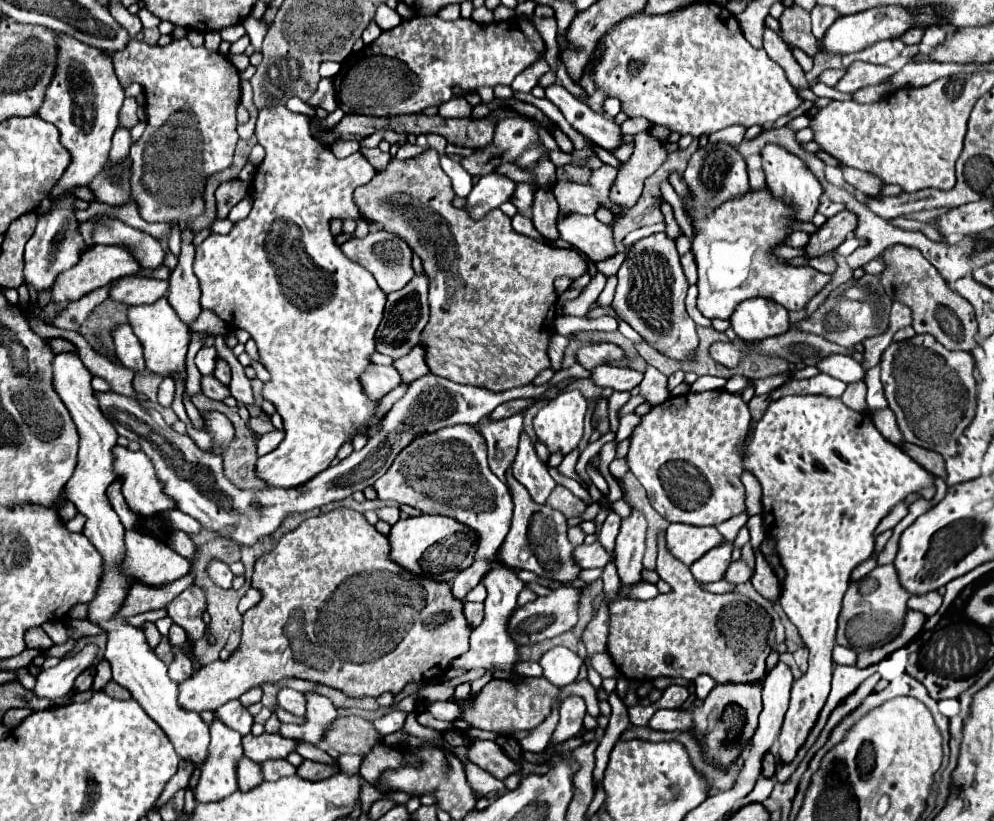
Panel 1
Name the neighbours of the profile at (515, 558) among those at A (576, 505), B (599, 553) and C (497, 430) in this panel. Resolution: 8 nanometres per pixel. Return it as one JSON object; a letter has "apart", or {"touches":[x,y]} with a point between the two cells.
{"A":{"touches":[556,510]},"B":{"touches":[573,560]},"C":{"touches":[505,473]}}

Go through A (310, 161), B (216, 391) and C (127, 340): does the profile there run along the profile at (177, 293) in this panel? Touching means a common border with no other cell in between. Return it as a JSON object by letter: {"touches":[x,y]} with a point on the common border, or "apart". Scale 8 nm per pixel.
{"A":{"touches":[197,280]},"B":"apart","C":"apart"}

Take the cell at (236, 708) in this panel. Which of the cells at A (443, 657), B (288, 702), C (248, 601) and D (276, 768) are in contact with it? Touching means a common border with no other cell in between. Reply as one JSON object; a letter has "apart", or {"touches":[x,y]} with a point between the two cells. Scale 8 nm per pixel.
{"A":{"touches":[226,703]},"B":"apart","C":"apart","D":"apart"}

